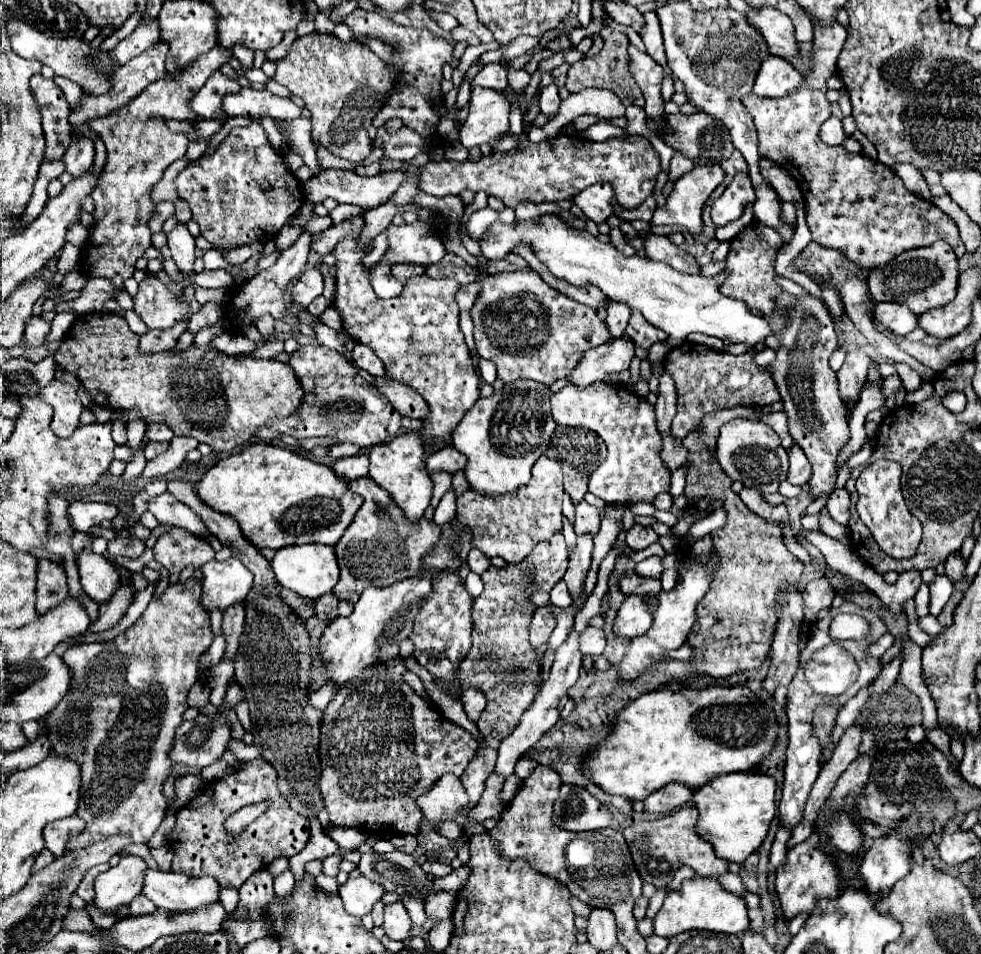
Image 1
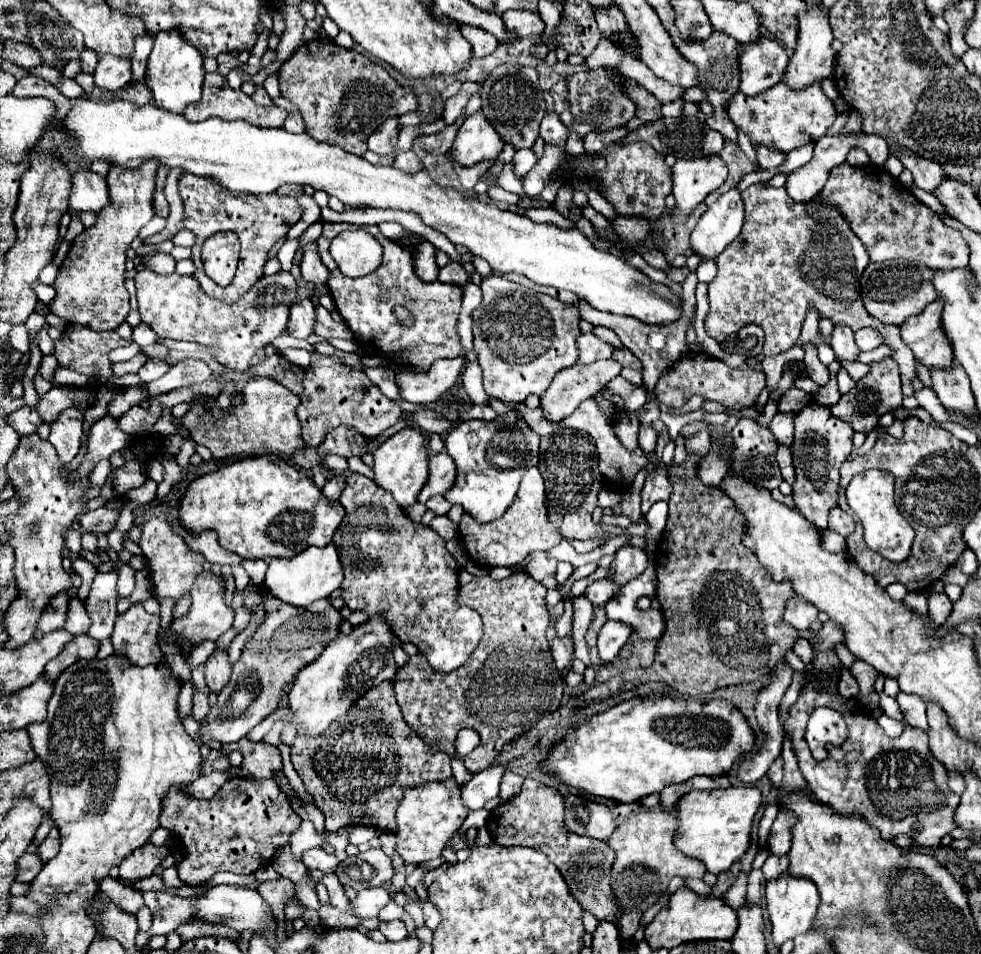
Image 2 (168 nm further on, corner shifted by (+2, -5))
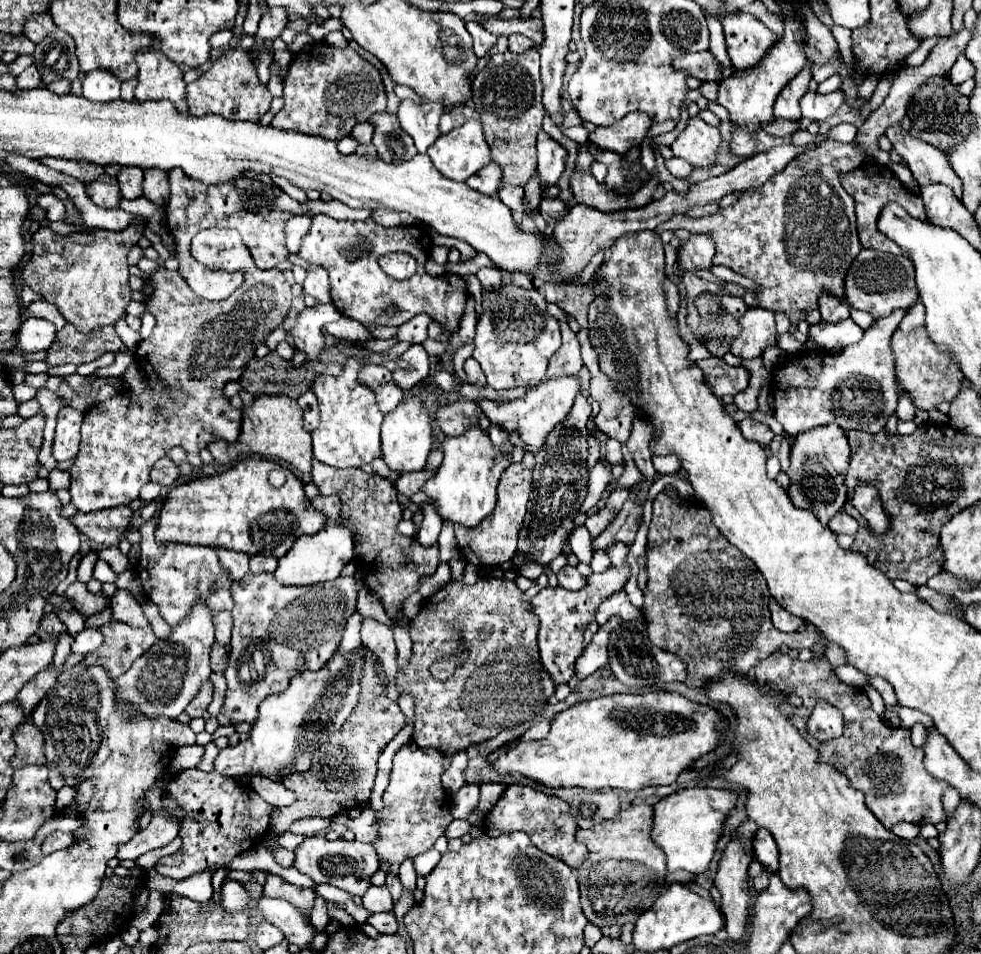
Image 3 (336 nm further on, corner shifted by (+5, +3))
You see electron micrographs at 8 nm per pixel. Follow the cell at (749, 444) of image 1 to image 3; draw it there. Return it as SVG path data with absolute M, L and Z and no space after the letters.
M744 419L744 421L738 423L738 427L740 427L740 431L742 431L742 435L744 435L746 439L760 443L764 449L768 449L768 443L770 443L772 437L774 437L772 429L764 427L764 423L760 423L760 421L756 421L756 419Z

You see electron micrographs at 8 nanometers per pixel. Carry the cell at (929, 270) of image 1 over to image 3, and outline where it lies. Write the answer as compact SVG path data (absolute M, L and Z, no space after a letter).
M860 249L858 257L852 261L846 273L844 291L850 307L866 311L876 319L890 315L898 307L908 309L918 299L918 289L914 283L914 265L904 255L890 255L890 253L878 255L878 251Z

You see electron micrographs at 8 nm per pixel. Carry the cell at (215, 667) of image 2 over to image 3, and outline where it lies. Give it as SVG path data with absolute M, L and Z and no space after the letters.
M204 681L202 683L202 689L198 691L198 695L190 701L190 705L186 707L186 713L190 717L202 717L202 713L206 711L206 707L210 705L212 701L212 683L210 681Z

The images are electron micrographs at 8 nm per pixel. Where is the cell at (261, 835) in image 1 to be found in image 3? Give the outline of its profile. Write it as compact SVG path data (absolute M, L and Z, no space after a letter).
M186 769L166 785L164 795L180 803L186 811L186 821L180 829L182 847L168 857L160 857L154 865L160 875L180 881L212 865L226 865L242 851L254 847L268 831L272 805L250 785L236 785L234 779L226 779L216 771L204 773L200 769Z

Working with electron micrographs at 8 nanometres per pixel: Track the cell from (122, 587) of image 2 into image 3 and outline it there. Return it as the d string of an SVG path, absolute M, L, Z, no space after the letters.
M118 589L116 595L110 599L112 617L118 621L124 621L132 627L150 627L150 621L146 619L140 603L130 595L130 591Z

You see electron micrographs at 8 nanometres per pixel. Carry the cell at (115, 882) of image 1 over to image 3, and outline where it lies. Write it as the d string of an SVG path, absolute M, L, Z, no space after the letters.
M162 797L162 807L160 811L152 811L152 821L148 823L146 829L138 831L128 843L124 843L118 849L118 859L138 859L140 855L158 849L162 845L168 845L180 831L184 821L184 811L174 799Z

